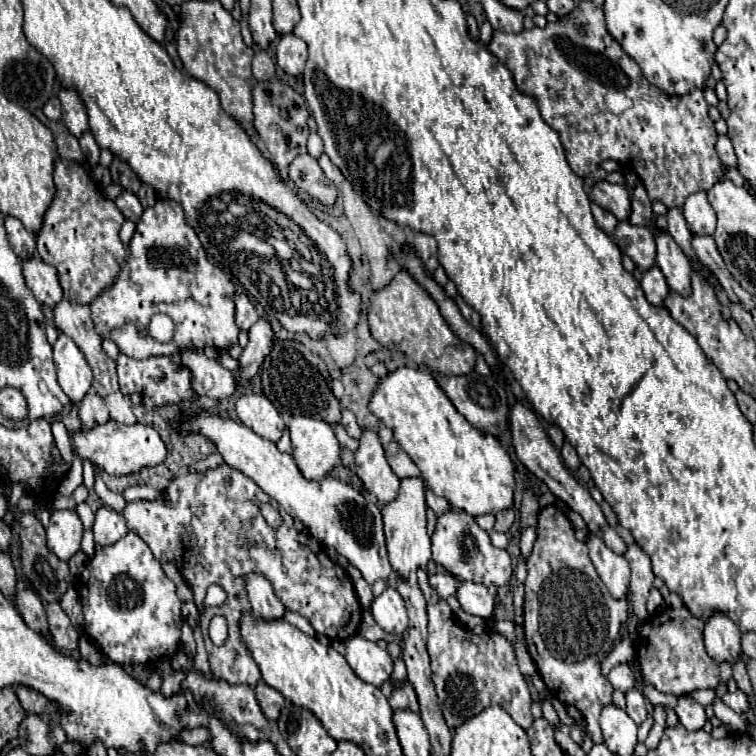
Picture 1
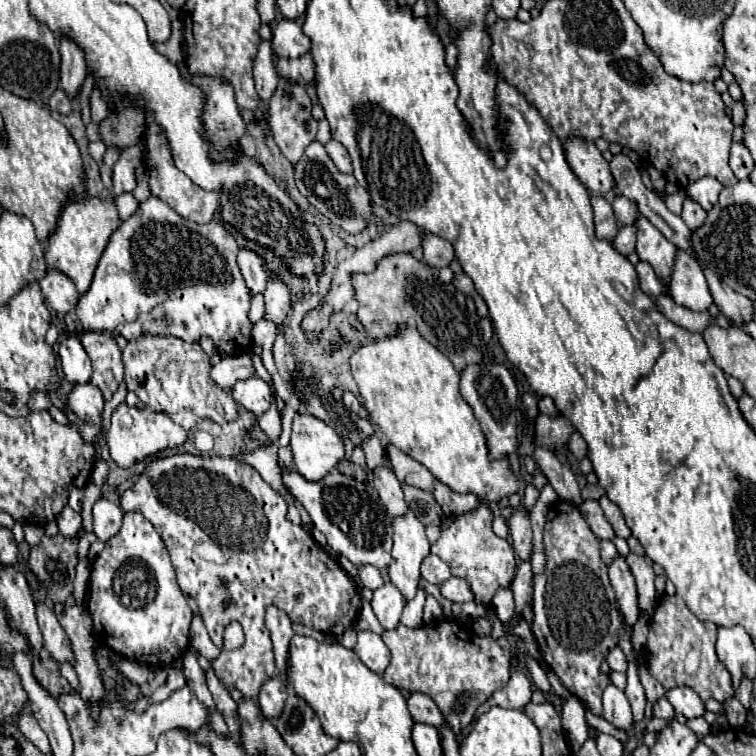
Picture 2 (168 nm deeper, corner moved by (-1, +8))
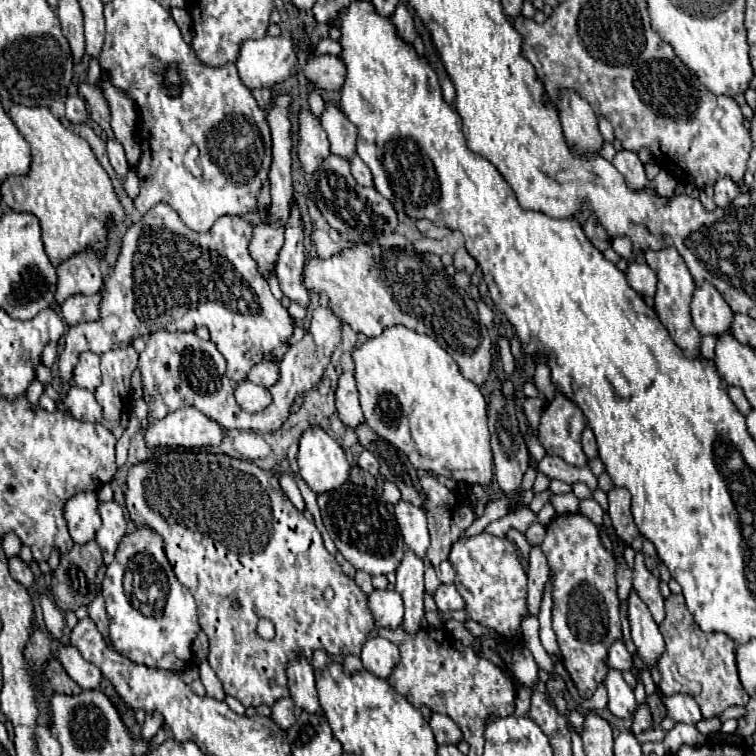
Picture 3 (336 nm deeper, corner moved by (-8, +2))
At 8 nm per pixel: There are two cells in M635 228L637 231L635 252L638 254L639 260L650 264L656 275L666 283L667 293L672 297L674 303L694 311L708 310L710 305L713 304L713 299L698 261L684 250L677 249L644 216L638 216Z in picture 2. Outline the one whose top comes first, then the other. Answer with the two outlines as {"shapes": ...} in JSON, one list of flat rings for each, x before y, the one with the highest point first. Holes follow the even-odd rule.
{"shapes":[[[638,216,635,228,637,231,635,252,639,260,650,264,656,275,668,285,677,247,669,242,662,232,644,216]],[[677,249,667,293,674,303,694,311,706,311,713,299,698,261]]]}

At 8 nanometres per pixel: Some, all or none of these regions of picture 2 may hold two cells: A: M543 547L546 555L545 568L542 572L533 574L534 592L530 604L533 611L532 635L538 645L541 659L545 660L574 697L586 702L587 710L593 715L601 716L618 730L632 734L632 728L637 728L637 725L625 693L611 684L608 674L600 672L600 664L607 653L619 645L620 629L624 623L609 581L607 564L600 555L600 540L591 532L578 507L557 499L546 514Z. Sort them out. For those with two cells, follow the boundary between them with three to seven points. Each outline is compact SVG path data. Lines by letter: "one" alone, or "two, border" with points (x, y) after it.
A: two, border (610, 682), (603, 690), (601, 696), (602, 716)

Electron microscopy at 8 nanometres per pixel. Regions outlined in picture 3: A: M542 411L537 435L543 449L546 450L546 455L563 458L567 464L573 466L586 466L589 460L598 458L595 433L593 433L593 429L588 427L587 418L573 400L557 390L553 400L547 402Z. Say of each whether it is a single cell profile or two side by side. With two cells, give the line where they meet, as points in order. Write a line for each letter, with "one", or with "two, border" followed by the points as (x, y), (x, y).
A: two, border (587, 427), (581, 433), (581, 448), (582, 452), (589, 459)

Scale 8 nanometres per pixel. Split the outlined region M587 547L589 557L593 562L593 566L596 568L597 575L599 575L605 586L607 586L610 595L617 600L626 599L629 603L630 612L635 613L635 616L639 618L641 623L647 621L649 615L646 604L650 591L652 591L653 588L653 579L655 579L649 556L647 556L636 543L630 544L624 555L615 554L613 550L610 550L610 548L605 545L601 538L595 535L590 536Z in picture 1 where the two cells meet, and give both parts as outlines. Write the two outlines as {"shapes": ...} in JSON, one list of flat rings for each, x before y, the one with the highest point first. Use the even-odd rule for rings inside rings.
{"shapes":[[[595,535,590,536,587,547,597,575,607,586,610,595,617,600,627,600,631,572,624,555,615,554,601,538]],[[636,543,628,546,627,551,624,553,624,558,627,559,631,572,629,597,627,599,629,610,631,613,635,613,635,616,642,623,647,621,649,617,646,604,653,588,653,579,655,579,652,562,649,556]]]}

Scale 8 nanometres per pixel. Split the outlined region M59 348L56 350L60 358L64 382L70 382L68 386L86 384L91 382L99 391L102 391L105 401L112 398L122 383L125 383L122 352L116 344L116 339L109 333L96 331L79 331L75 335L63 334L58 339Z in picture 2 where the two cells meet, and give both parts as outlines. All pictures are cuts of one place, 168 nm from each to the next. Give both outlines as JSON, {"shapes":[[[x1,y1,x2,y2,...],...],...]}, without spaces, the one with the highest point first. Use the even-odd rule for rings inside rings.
{"shapes":[[[79,331,75,336,82,343,93,366,90,382,102,391,103,398,108,401,125,383,122,352,115,337,96,331]],[[63,334,58,339,59,348,56,350,60,358,64,382,70,382,68,386,86,384,92,376,93,366,82,343,75,335]]]}

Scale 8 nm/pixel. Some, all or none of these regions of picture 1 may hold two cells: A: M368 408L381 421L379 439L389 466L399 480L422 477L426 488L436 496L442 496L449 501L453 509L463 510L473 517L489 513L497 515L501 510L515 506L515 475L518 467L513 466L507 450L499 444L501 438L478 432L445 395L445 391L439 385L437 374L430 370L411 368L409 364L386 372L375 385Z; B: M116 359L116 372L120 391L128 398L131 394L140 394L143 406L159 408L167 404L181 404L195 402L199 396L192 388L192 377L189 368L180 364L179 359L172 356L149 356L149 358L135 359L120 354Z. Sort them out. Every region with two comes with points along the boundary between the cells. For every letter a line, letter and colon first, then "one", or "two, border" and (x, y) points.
A: two, border (382, 425), (384, 424), (392, 432), (397, 446), (418, 467), (422, 476)
B: one

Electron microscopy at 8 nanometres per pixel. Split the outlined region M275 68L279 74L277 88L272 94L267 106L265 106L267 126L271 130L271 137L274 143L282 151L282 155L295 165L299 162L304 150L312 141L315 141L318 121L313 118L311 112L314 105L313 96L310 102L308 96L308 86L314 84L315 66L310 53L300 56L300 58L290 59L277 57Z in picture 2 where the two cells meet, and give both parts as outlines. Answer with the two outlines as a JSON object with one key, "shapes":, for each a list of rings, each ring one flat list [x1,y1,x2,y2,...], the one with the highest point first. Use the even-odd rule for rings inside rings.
{"shapes":[[[310,53,300,58,290,59,277,57,275,68,279,77,291,80,300,85,309,86,315,81,315,66]],[[279,77,277,88,272,94,267,106,265,106,267,126,271,130,274,143,282,151,282,155,295,165,299,162,304,150,312,141,315,141,318,121,313,118,311,112,314,105,313,96,310,102,307,86,300,85,291,80]]]}

